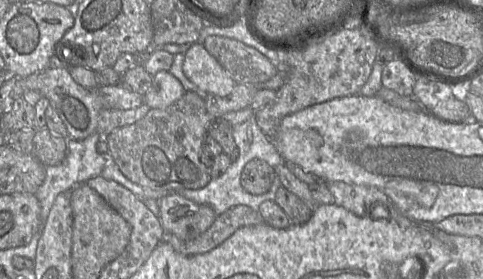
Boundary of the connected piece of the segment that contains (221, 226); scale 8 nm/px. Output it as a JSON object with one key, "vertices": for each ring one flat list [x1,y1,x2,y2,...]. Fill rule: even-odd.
{"vertices":[[238,205,217,215,209,229,194,239,182,240,173,234,165,234,163,241,168,242,182,255,198,255,213,250,240,228,262,223,264,219,258,210]]}

